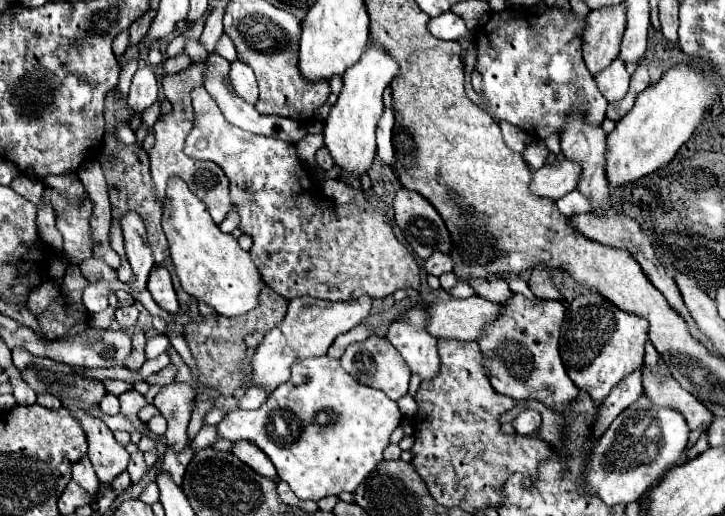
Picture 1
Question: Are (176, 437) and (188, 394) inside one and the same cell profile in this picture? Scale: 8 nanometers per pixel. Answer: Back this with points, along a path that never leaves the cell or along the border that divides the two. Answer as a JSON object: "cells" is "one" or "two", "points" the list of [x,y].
{"cells":"one","points":[[179,414]]}

